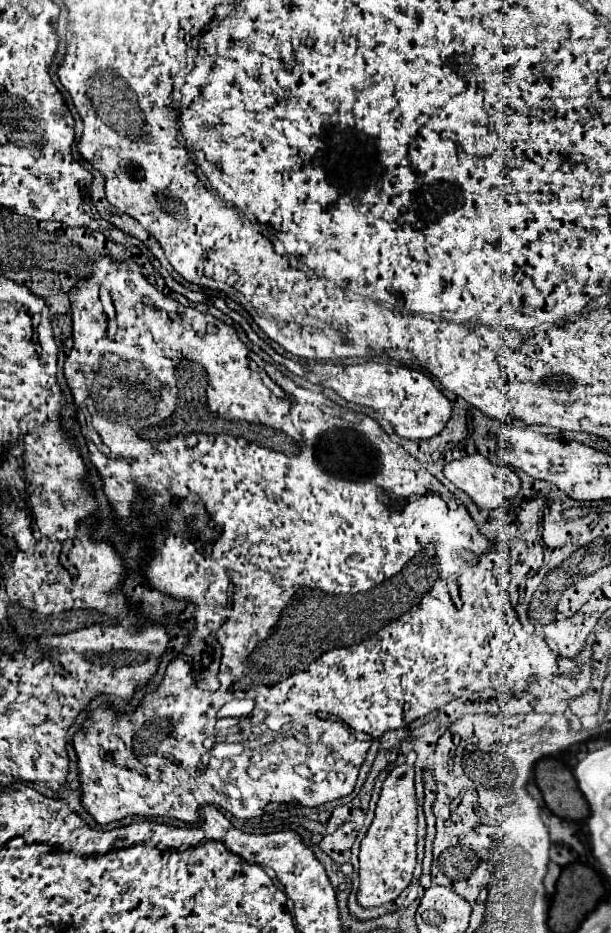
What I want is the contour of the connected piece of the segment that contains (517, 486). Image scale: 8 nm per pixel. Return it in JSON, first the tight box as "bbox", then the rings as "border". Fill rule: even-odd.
{"bbox":[443,454,521,510],"border":[[[473,454],[473,456],[465,456],[461,460],[449,462],[443,468],[443,474],[451,484],[455,484],[459,490],[463,490],[477,508],[485,508],[485,510],[495,510],[495,508],[503,506],[507,500],[515,498],[517,492],[521,490],[521,480],[509,466],[495,466],[481,454]]]}

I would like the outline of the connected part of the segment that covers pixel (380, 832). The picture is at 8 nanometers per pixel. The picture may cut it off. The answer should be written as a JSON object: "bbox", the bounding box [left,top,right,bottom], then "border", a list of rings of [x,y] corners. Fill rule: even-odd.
{"bbox":[359,766,417,906],"border":[[[395,766],[383,782],[381,796],[377,800],[375,820],[361,840],[359,850],[359,894],[361,906],[381,906],[395,900],[411,882],[415,868],[415,844],[417,844],[417,802],[413,786],[413,766]]]}

